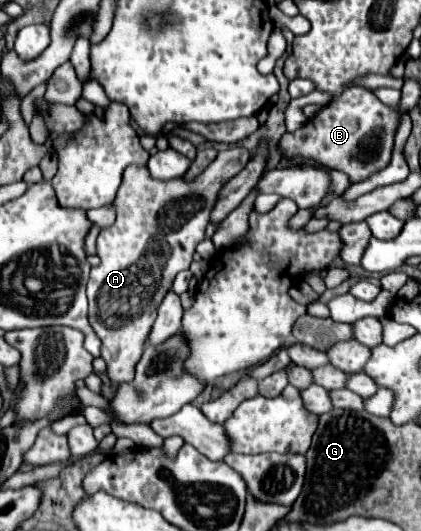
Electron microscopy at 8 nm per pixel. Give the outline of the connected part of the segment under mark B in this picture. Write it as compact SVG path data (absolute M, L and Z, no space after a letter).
M353 86L347 88L337 100L331 100L315 118L307 120L301 130L295 134L285 134L279 146L281 152L291 160L313 162L329 170L341 170L351 178L351 182L359 182L389 164L397 124L397 110L385 106L373 92Z

